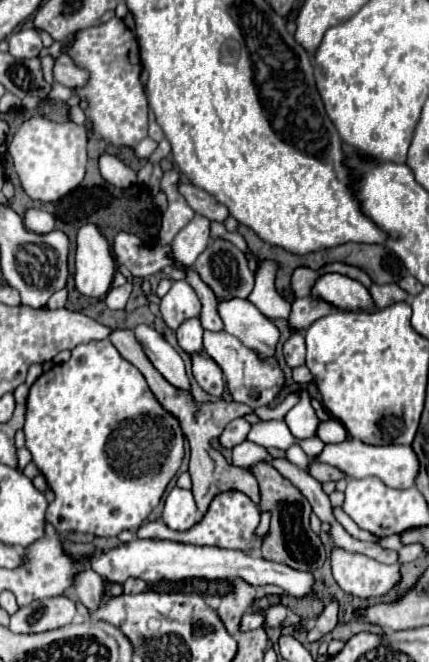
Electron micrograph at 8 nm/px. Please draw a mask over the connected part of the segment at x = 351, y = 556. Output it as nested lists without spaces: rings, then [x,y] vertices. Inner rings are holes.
[[[339,546],[331,550],[329,560],[341,590],[363,600],[383,596],[399,582],[399,564],[387,566],[365,554],[347,552]]]

